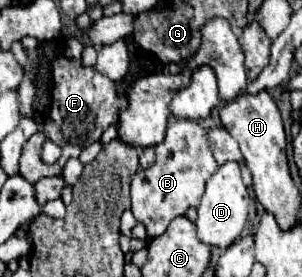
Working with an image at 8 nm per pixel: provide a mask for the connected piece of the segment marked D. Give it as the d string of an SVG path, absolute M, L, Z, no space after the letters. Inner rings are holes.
M227 161L207 181L205 195L201 199L201 205L197 207L197 213L199 213L197 221L195 221L195 225L197 225L197 239L201 243L205 243L205 245L227 249L231 243L237 241L237 237L241 237L241 233L243 233L243 229L247 225L249 205L251 205L251 197L249 197L247 187L241 181L239 165L235 161Z

